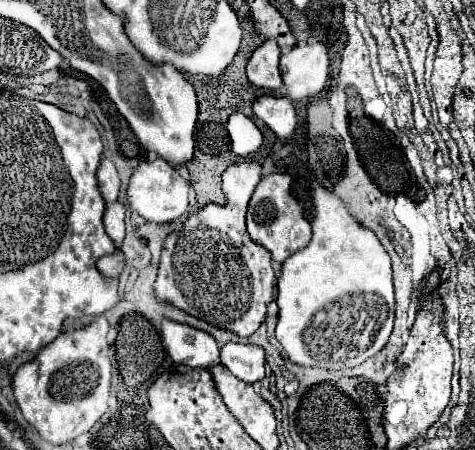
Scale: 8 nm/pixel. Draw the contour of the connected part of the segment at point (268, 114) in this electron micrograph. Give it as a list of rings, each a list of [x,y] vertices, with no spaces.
[[[262,95],[252,105],[258,119],[272,129],[278,139],[288,139],[296,129],[296,109],[288,97]]]

